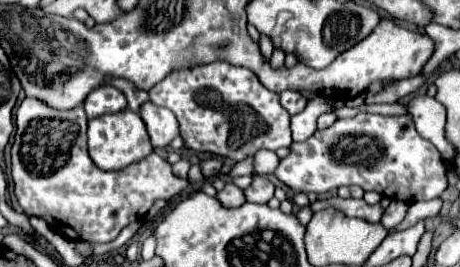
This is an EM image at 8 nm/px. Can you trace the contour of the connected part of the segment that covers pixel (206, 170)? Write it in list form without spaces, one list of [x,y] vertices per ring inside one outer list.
[[[210,158],[210,160],[202,160],[202,162],[200,162],[200,168],[202,168],[204,178],[216,176],[216,174],[220,172],[220,166],[222,166],[222,160],[220,160],[220,158]]]

